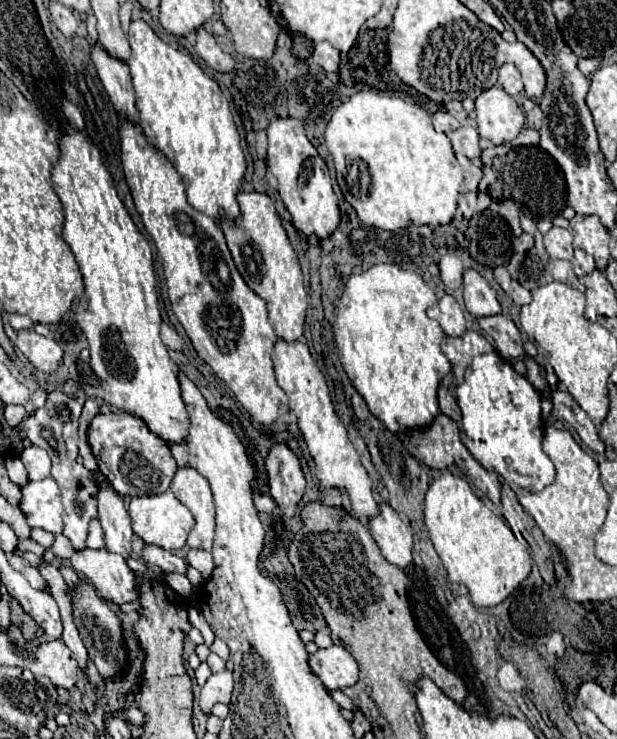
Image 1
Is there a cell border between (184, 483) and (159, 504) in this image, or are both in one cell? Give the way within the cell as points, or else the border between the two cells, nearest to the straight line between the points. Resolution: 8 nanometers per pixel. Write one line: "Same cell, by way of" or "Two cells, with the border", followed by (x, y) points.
Two cells, with the border (169, 489), (181, 503), (187, 506), (191, 515), (195, 518), (195, 525), (189, 531), (187, 544)

